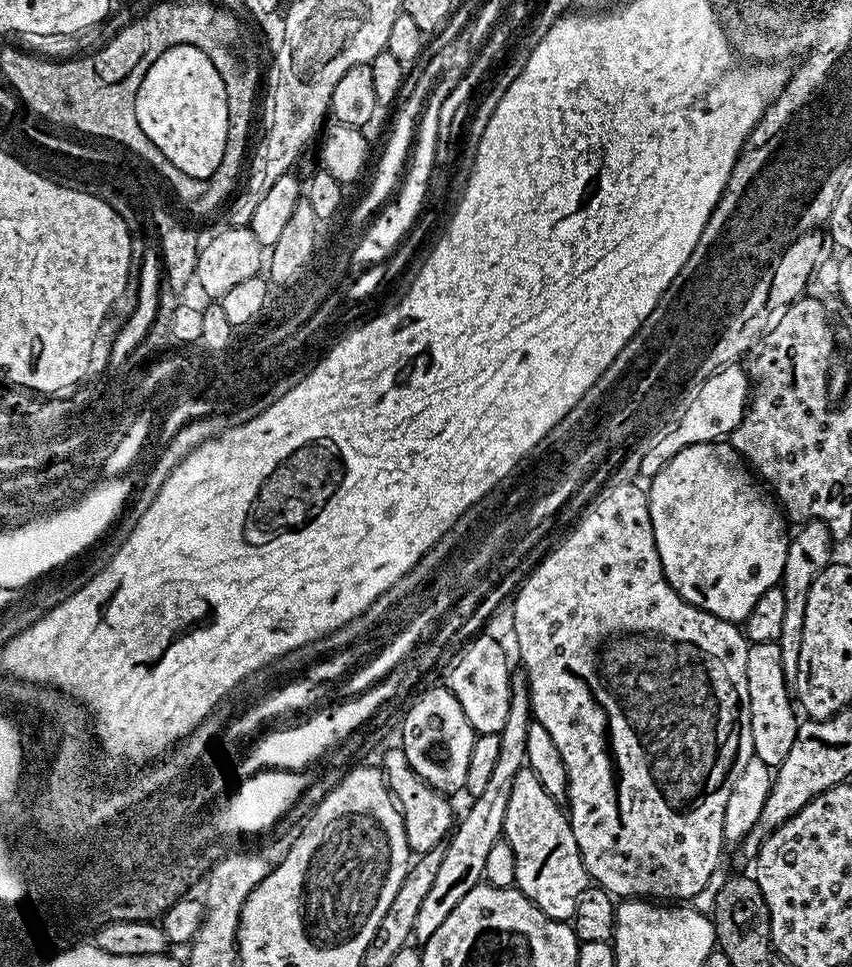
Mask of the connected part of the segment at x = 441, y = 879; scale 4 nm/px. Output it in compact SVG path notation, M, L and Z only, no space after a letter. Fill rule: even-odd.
M516 670L512 674L512 701L510 714L506 718L506 726L500 733L500 749L498 762L494 766L494 774L490 774L490 782L471 801L468 813L459 817L445 843L445 854L442 863L438 866L437 877L422 902L421 909L415 919L413 939L420 944L428 941L430 936L442 926L442 922L454 906L458 904L474 888L481 883L486 866L486 857L495 844L501 843L506 818L506 805L510 802L510 790L514 786L514 778L518 770L526 767L526 734L534 722L532 715L532 699L528 689L528 677L523 671Z

